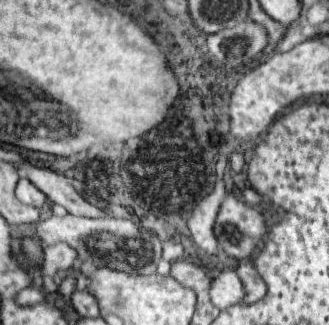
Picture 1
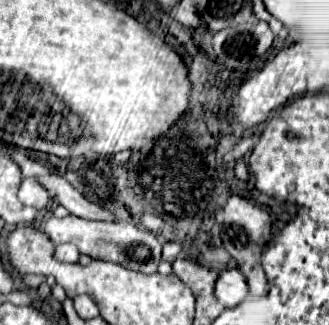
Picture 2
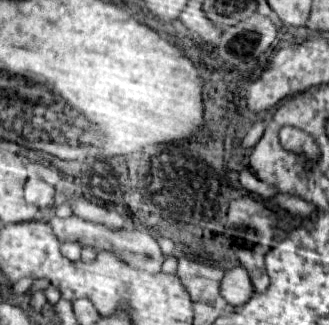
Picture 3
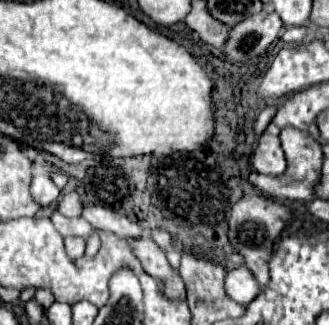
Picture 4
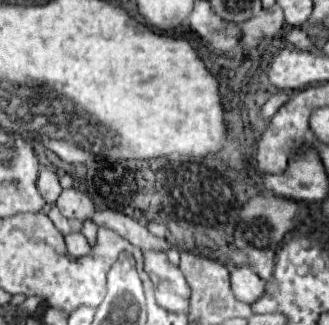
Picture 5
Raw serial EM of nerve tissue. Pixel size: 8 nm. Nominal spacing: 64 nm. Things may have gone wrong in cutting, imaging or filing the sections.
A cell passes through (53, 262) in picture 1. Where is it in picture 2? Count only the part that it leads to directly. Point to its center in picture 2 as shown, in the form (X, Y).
(65, 252)

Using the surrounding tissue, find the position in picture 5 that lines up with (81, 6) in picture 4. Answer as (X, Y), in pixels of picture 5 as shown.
(81, 6)

